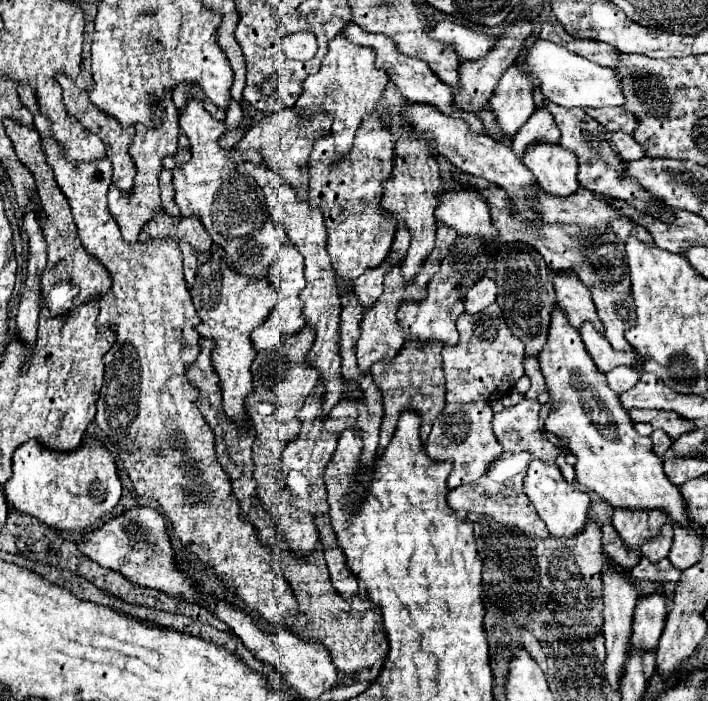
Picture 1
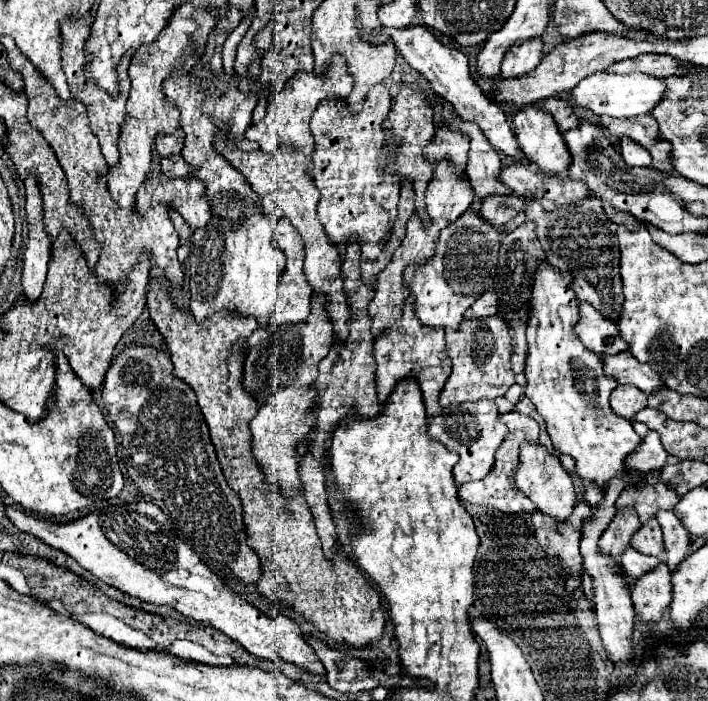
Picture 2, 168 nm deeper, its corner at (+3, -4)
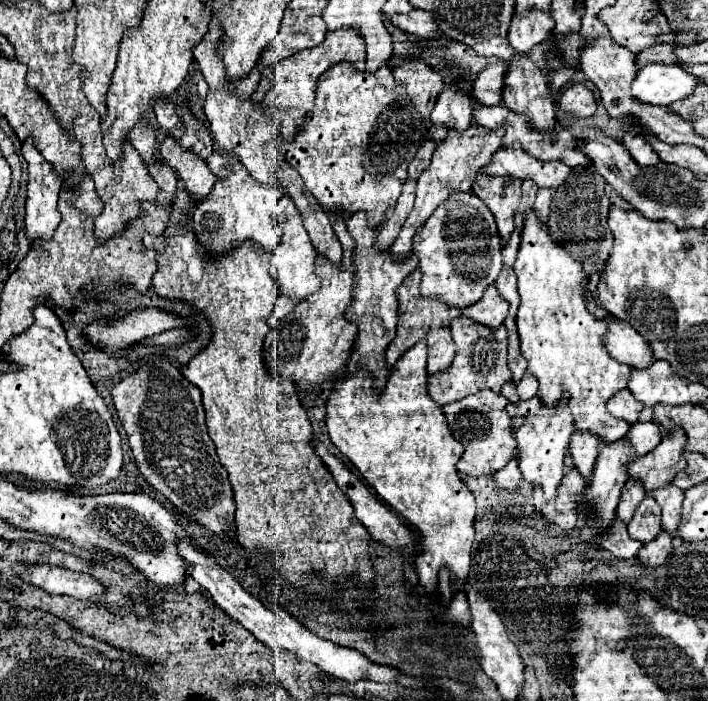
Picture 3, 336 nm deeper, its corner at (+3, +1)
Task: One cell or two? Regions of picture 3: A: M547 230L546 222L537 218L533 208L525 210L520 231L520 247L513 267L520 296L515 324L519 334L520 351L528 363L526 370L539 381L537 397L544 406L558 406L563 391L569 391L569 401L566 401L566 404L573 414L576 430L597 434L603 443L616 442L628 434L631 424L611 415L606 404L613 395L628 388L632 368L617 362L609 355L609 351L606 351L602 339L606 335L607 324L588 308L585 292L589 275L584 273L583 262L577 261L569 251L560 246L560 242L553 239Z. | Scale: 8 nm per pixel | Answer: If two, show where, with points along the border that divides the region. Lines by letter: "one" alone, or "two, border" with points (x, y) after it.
A: one

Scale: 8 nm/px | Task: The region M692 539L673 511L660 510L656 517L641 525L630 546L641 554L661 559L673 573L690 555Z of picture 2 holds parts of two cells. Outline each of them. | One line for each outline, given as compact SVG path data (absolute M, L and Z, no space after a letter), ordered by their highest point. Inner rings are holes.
M660 510L656 519L663 531L664 552L661 561L669 567L670 573L677 570L685 557L690 555L692 537L673 511Z
M656 517L649 520L647 524L641 525L639 531L633 536L630 546L641 554L662 559L664 538L663 531L661 531L660 524Z

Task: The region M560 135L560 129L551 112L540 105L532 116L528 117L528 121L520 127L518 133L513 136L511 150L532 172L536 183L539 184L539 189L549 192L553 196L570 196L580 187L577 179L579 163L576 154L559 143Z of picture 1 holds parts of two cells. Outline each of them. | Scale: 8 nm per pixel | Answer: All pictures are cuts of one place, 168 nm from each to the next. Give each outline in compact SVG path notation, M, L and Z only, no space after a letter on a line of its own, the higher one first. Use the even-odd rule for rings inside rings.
M537 107L528 121L520 127L518 133L513 136L511 150L518 158L523 158L528 144L533 142L547 142L547 144L559 143L561 132L554 118L546 107Z
M560 143L528 144L521 159L534 175L539 189L553 196L570 196L580 187L577 179L579 163L576 154Z

